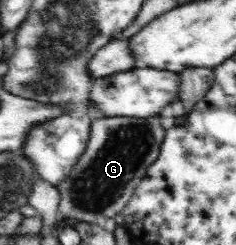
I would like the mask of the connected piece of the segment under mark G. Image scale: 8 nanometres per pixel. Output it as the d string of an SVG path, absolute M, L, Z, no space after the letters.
M159 114L145 119L137 119L137 116L129 116L129 119L95 116L83 155L69 175L55 185L60 193L59 218L98 223L121 212L134 197L147 167L158 157L166 135L159 118Z

